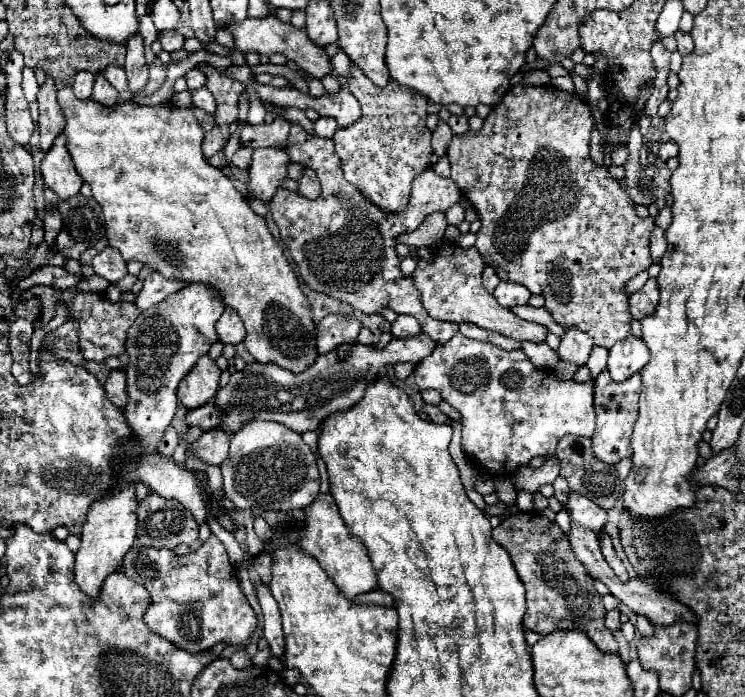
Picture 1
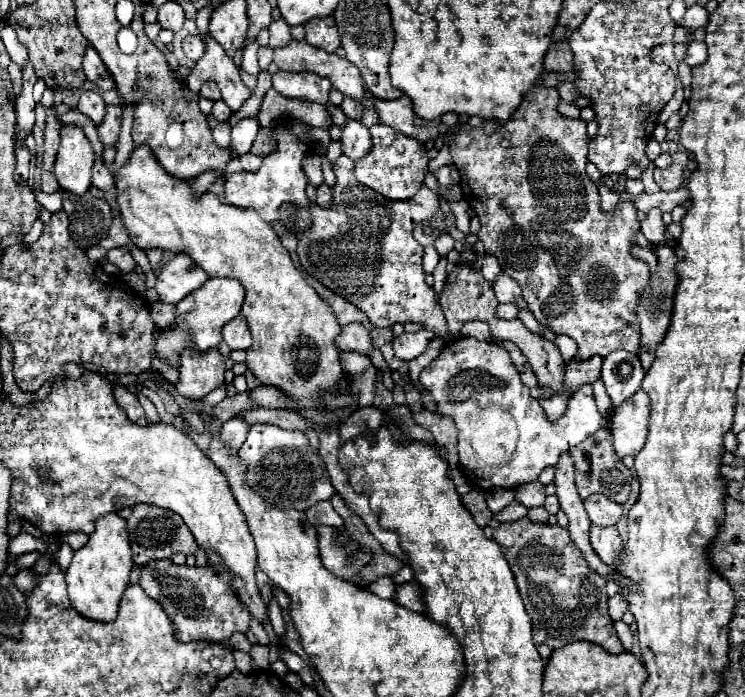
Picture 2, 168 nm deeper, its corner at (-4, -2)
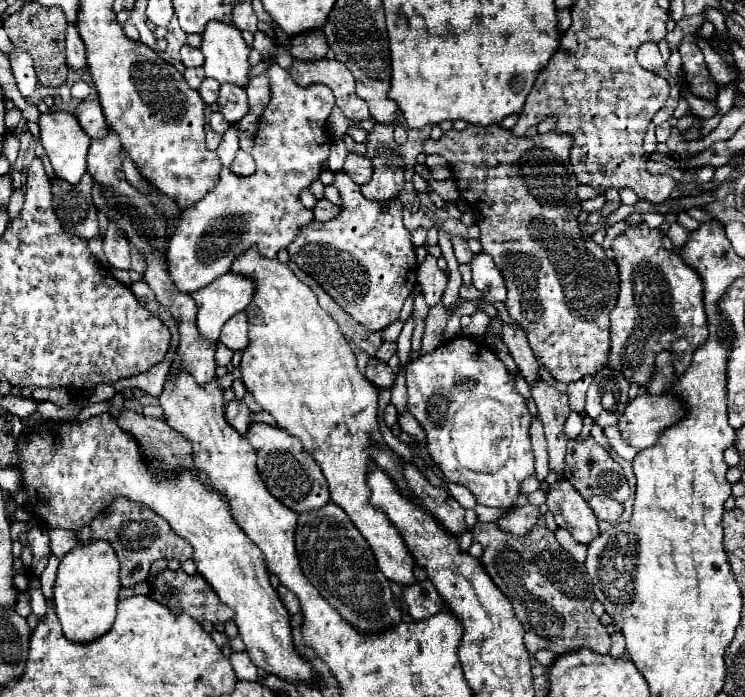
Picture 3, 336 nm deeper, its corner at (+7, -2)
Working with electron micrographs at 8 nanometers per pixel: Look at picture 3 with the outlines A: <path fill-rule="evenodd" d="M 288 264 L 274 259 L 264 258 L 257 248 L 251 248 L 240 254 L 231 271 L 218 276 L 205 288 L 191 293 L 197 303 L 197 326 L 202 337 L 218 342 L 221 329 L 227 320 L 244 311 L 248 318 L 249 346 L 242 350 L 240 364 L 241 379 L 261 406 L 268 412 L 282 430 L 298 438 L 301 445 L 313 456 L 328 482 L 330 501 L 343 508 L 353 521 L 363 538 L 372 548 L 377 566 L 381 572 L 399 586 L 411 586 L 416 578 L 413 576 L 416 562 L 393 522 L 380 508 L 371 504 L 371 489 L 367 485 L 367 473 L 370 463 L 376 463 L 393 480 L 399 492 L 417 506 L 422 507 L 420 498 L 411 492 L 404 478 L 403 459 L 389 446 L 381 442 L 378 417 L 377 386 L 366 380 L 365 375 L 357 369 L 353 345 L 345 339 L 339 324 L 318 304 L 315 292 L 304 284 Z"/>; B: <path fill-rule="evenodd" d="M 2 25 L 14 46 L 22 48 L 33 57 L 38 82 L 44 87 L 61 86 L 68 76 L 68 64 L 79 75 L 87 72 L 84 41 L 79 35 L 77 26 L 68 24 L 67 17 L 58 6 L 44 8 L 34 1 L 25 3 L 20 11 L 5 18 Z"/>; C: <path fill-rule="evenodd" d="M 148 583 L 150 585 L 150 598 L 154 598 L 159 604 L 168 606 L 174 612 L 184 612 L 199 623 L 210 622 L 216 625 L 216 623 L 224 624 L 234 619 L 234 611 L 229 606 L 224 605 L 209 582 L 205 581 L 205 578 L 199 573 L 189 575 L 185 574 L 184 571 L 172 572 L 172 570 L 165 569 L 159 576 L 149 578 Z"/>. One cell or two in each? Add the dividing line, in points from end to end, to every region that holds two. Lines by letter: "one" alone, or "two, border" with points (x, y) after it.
A: two, border (231, 271), (245, 274), (255, 282), (255, 291), (244, 311)
B: two, border (68, 24), (64, 34), (65, 60), (68, 63)
C: one

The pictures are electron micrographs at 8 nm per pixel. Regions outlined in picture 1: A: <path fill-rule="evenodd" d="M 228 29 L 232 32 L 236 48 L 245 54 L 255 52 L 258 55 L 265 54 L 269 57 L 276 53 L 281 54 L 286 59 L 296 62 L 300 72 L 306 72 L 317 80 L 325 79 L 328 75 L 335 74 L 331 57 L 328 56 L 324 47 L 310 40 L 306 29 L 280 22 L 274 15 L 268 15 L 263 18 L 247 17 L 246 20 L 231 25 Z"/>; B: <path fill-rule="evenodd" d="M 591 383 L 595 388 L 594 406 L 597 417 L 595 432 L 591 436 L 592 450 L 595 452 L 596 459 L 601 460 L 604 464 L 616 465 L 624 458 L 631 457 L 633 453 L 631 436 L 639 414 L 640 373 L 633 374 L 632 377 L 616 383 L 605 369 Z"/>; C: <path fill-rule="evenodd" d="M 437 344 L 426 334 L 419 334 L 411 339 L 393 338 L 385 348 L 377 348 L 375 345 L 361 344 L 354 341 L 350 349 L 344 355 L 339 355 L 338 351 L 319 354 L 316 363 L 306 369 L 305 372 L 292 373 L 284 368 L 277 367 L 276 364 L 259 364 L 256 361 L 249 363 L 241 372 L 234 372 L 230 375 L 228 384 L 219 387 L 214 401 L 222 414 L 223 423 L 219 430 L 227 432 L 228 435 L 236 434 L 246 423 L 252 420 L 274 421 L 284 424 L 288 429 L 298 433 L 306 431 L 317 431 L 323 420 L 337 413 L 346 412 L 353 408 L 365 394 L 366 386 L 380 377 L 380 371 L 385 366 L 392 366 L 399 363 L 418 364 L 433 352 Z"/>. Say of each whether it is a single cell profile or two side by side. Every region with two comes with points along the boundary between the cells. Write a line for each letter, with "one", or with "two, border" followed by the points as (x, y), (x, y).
A: one
B: one
C: one

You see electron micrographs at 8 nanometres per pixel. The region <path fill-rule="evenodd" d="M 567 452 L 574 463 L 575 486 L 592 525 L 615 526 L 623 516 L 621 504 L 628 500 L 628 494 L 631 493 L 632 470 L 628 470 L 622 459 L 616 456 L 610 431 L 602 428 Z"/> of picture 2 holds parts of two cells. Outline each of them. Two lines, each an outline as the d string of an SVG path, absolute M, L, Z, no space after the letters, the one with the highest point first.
M604 428L598 430L567 452L574 463L575 486L580 499L586 499L591 494L603 494L620 505L628 500L628 494L631 493L632 470L628 470L622 459L616 456L609 430Z
M591 494L583 499L583 505L592 525L595 526L615 526L623 516L622 505L613 502L603 494Z

